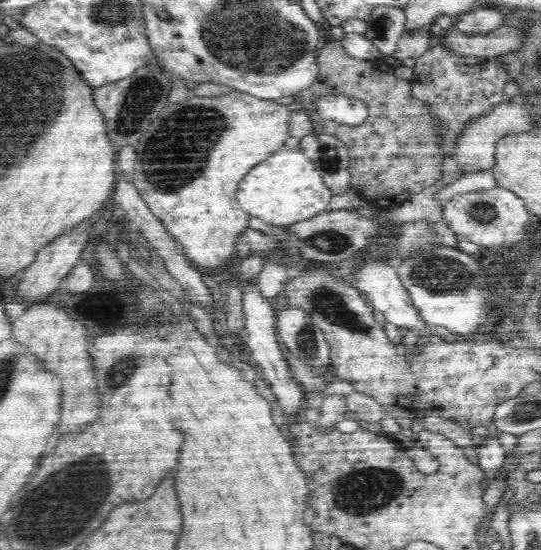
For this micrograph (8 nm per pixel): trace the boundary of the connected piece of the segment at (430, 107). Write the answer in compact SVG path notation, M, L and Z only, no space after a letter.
M436 42L426 53L416 57L416 63L412 69L414 72L410 80L412 97L424 105L425 112L440 128L436 134L437 152L443 153L444 162L447 162L453 157L461 134L475 120L506 100L503 88L508 80L507 69L502 68L499 60L491 57L457 57Z

